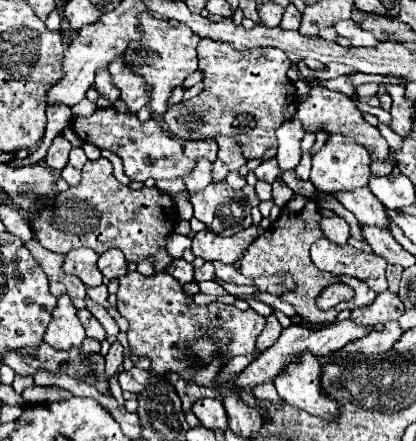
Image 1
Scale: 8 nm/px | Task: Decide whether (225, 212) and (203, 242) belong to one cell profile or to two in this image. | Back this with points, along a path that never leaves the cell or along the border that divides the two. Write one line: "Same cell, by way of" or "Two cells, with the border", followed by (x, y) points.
Two cells, with the border (206, 228), (216, 235), (232, 236), (253, 225)

